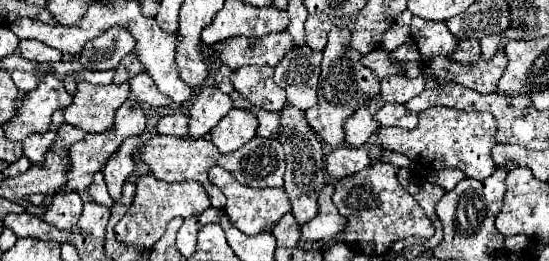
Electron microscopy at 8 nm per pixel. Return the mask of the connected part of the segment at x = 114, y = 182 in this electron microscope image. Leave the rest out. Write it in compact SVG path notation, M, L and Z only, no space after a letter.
M132 136L130 140L122 142L122 146L114 152L114 156L110 156L108 164L104 166L102 174L106 176L106 184L112 200L118 200L124 180L134 172L134 154L138 152L140 146L142 146L142 138Z

